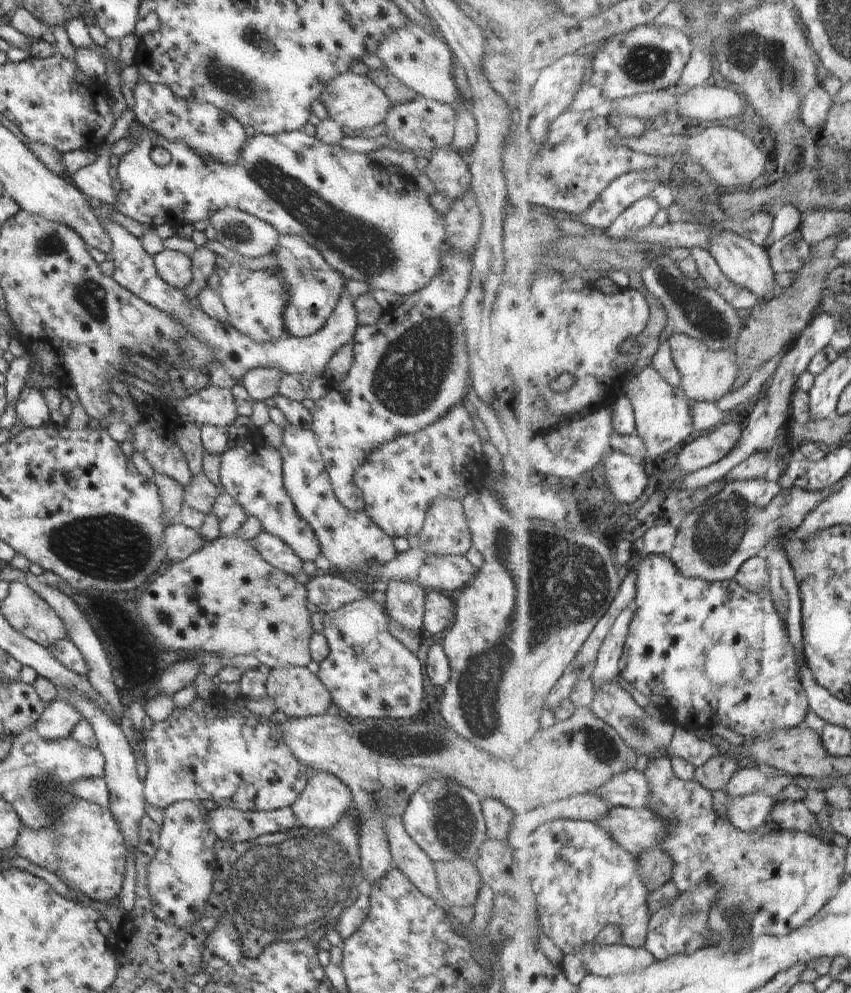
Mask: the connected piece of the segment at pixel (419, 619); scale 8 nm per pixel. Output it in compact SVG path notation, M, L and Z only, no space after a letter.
M390 579L385 591L389 615L408 630L423 630L426 590L418 581Z

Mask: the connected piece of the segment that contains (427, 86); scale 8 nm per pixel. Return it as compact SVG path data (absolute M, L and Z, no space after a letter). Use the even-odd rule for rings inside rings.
M407 18L407 26L386 35L375 52L386 68L417 95L457 108L463 101L453 78L454 56L438 33L430 33Z

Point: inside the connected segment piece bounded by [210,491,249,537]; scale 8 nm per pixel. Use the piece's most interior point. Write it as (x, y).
(231, 515)

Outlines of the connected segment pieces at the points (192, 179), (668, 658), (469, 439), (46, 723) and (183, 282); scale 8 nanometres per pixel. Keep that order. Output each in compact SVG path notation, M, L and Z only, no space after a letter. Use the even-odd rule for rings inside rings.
M138 120L131 123L128 133L133 149L120 157L118 164L118 181L121 183L121 190L118 191L116 210L140 222L146 227L153 227L160 224L170 224L174 228L180 228L186 224L194 224L198 220L207 222L208 215L212 211L223 209L224 207L239 208L245 213L254 215L261 221L271 224L282 235L296 235L300 239L307 242L311 247L316 248L321 256L334 270L337 270L346 280L358 281L360 284L366 283L370 288L382 289L397 295L411 295L412 293L422 290L430 284L433 276L441 267L441 259L444 255L452 252L453 246L447 239L447 228L444 215L436 211L430 204L430 196L418 185L414 178L398 173L391 173L378 163L368 158L367 155L350 152L340 145L327 145L320 142L316 137L309 136L303 131L281 132L279 135L265 135L257 133L254 138L248 138L244 145L243 151L240 153L239 161L235 165L224 164L216 161L207 161L205 158L198 156L192 149L189 149L181 141L169 141L163 136L157 135L156 132L150 131L149 128L142 126ZM156 146L161 146L164 150L168 150L171 156L170 163L164 166L157 165L152 161L150 152Z
M637 552L632 564L625 566L623 570L624 573L630 572L630 570L636 571L636 603L639 607L631 624L625 651L621 658L621 676L658 706L668 721L700 734L704 734L718 724L723 724L750 739L766 730L804 726L804 720L806 720L808 712L811 711L811 706L801 681L799 652L790 642L786 619L775 605L771 588L754 592L741 585L736 579L731 581L707 581L698 577L684 576L669 556L647 555L645 552Z
M454 406L441 419L414 435L400 435L379 449L367 454L368 458L357 468L354 484L363 492L364 511L388 536L402 536L414 542L423 526L431 502L440 497L463 499L469 492L490 482L495 473L490 452L476 433L468 411Z
M55 698L40 715L35 731L44 740L66 738L82 719L82 713L68 699Z
M164 249L153 256L153 261L160 278L174 288L183 291L191 283L192 261L184 253Z

